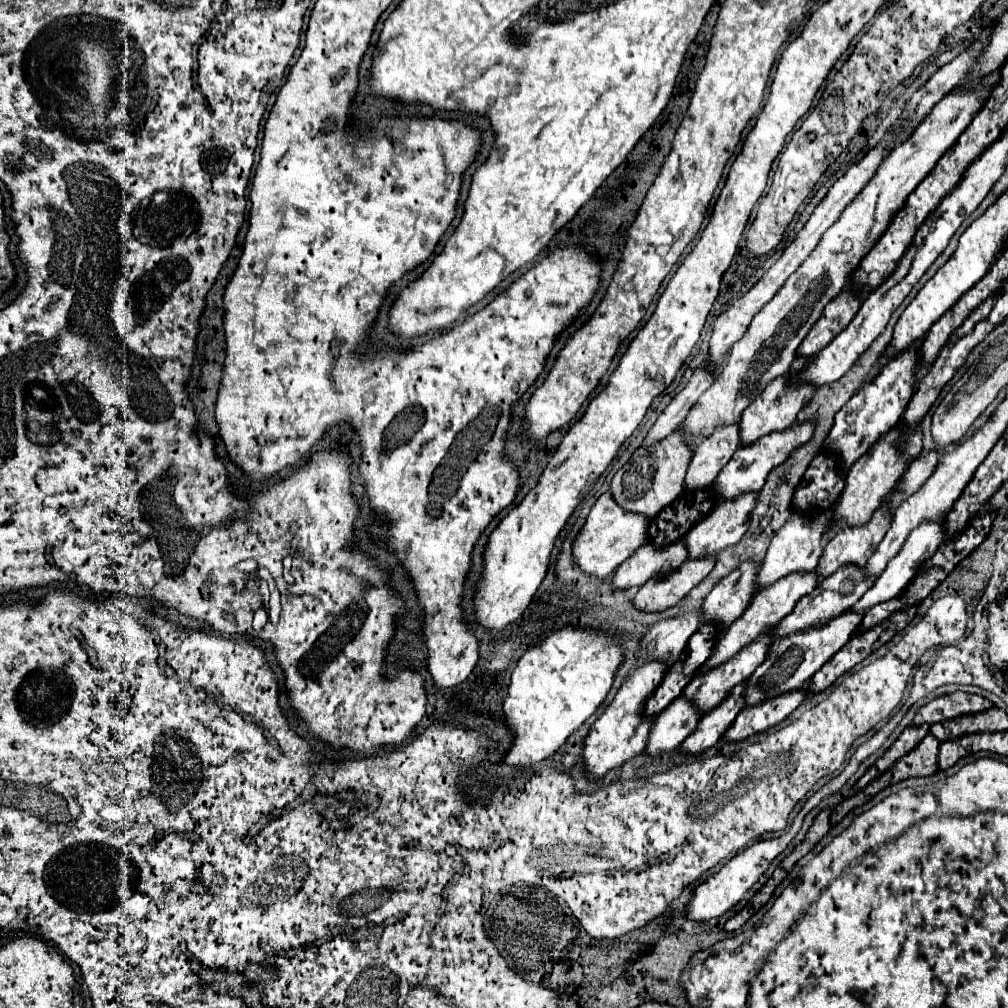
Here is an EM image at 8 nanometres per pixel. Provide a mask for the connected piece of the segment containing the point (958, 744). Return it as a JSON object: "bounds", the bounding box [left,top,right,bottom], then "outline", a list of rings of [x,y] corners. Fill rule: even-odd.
{"bounds":[938,735,974,769],"outline":[[[962,735],[962,737],[956,737],[956,739],[944,741],[940,745],[940,751],[938,751],[940,769],[952,767],[960,757],[964,757],[970,751],[970,747],[972,747],[972,737],[974,735]]]}

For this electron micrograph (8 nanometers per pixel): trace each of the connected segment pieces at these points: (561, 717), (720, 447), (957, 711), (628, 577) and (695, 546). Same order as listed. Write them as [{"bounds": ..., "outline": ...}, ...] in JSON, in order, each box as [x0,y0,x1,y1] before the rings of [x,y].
[{"bounds":[502,627,622,765],"outline":[[[572,627],[552,633],[544,643],[524,653],[504,699],[504,723],[512,735],[512,747],[502,763],[534,765],[554,755],[606,699],[620,663],[622,649],[616,641]]]},{"bounds":[684,425,740,491],"outline":[[[728,425],[724,429],[716,429],[704,443],[700,443],[694,451],[690,467],[686,471],[684,489],[700,491],[708,489],[716,475],[724,469],[724,465],[732,459],[734,451],[740,447],[738,425]]]},{"bounds":[914,691,992,725],"outline":[[[956,691],[950,695],[940,695],[940,697],[932,699],[930,703],[926,703],[924,707],[920,707],[920,711],[914,717],[914,725],[922,725],[922,723],[930,725],[930,723],[960,717],[966,713],[980,713],[990,707],[992,707],[992,701],[988,701],[980,695]]]},{"bounds":[612,541,684,589],"outline":[[[676,541],[676,545],[666,545],[664,549],[656,549],[654,545],[642,545],[628,561],[624,561],[612,575],[614,589],[634,589],[642,587],[652,577],[662,577],[676,571],[684,557],[684,545]]]},{"bounds":[684,493,756,559],"outline":[[[756,493],[752,495],[744,495],[744,497],[738,497],[736,501],[722,501],[722,503],[716,503],[704,519],[700,519],[684,537],[684,545],[686,545],[686,551],[688,551],[688,559],[704,559],[704,557],[714,557],[718,555],[722,549],[726,547],[732,547],[740,541],[740,537],[746,533],[748,529],[748,517],[750,517],[750,511],[752,511],[752,505],[756,505]]]}]

